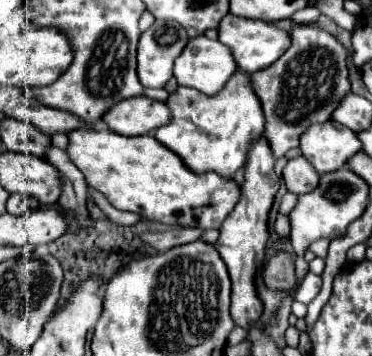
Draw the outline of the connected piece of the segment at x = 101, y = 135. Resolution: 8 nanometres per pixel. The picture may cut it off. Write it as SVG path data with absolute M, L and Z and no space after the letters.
M77 128L67 134L69 136L69 148L67 156L69 160L83 172L89 188L101 192L111 206L119 210L129 210L145 216L147 220L155 220L169 226L187 226L187 228L199 228L199 230L211 230L221 228L221 222L229 216L229 212L239 202L239 184L233 180L223 180L217 174L193 174L187 170L187 166L173 154L169 148L165 148L161 142L157 142L153 136L121 136L115 134L109 128Z

